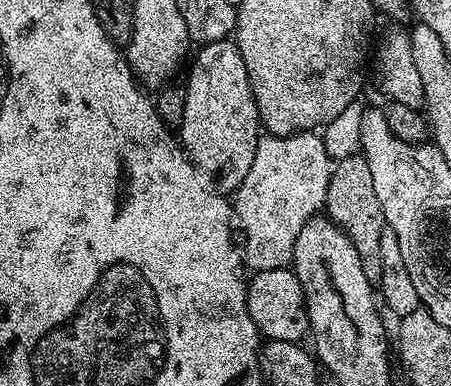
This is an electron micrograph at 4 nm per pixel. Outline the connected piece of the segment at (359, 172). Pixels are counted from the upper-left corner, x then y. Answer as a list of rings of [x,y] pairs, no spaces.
[[[363,153],[351,154],[333,165],[324,210],[336,227],[355,242],[368,281],[379,283],[382,276],[382,232],[386,223],[384,209],[378,204],[378,195],[374,192],[374,175],[370,173],[370,164],[366,164]]]

